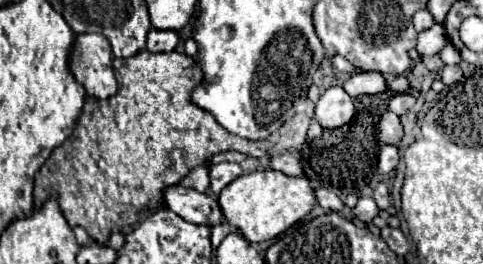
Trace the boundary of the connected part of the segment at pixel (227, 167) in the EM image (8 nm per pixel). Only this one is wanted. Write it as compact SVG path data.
M234 162L216 164L210 168L210 190L218 196L232 180L236 180L242 174L244 174L244 170L240 164L234 164Z

